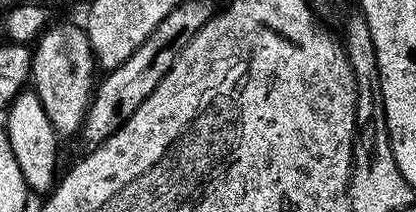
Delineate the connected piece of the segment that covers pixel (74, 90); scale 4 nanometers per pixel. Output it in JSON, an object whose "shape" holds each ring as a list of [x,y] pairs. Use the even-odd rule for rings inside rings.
{"shape":[[[56,24],[40,33],[32,48],[32,79],[34,91],[42,102],[52,125],[61,137],[75,137],[84,127],[84,116],[92,105],[98,84],[98,65],[83,27],[76,24]]]}

